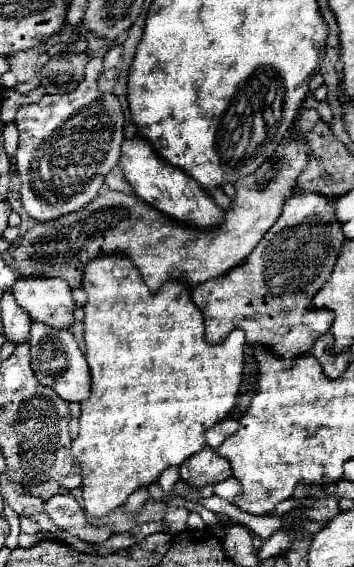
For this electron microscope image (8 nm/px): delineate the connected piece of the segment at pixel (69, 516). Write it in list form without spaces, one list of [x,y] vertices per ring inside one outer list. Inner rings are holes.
[[[53,495],[45,499],[43,511],[59,527],[59,531],[75,535],[81,541],[103,543],[113,535],[109,527],[95,527],[83,519],[83,509],[79,509],[79,503],[71,495]]]

